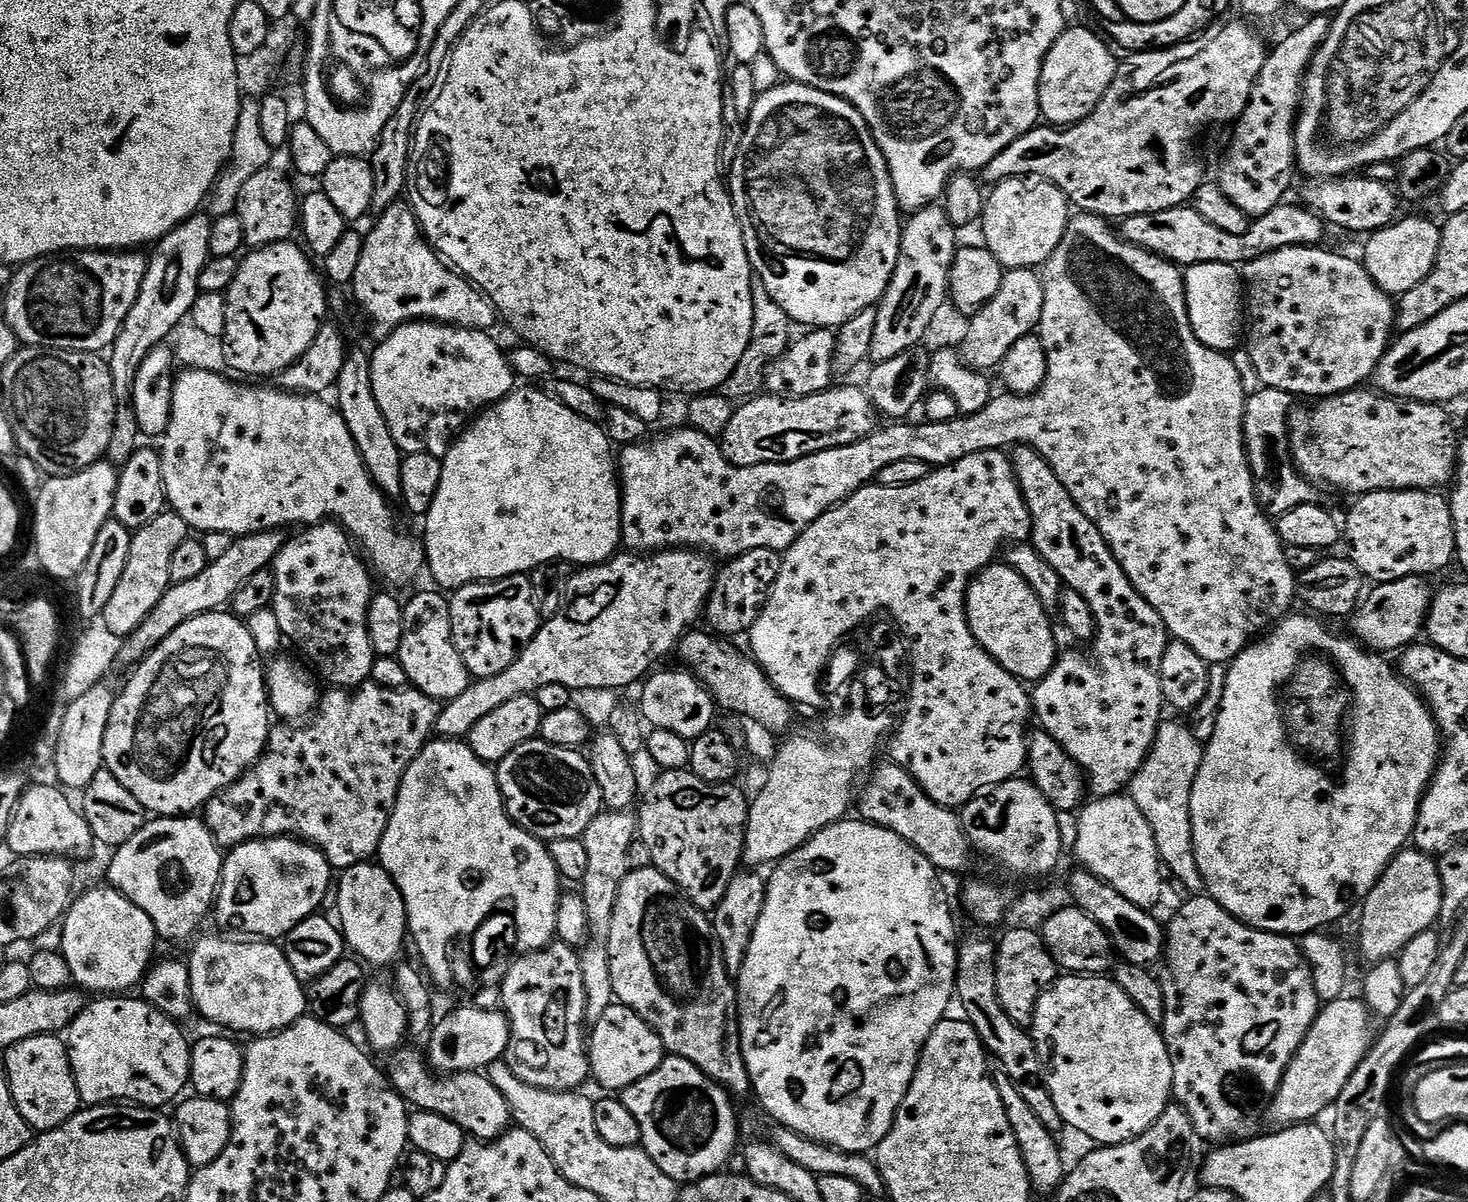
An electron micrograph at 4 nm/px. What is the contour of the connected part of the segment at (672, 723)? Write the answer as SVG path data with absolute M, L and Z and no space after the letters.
M675 667L665 672L653 671L643 681L638 711L645 725L670 730L670 734L678 734L683 740L691 742L713 727L715 720L712 719L718 713L718 705L696 675L683 667Z

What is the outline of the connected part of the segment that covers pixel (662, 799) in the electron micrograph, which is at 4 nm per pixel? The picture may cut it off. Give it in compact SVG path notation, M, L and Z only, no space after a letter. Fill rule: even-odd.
M691 770L659 775L638 804L638 839L646 842L652 867L673 880L695 908L711 913L741 867L750 801L735 783L707 784Z

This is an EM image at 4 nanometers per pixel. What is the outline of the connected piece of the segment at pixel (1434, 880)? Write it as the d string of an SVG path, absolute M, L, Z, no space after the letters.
M1414 846L1405 847L1390 862L1390 866L1378 878L1370 894L1362 901L1364 917L1360 920L1360 952L1369 965L1381 964L1384 960L1396 960L1400 952L1418 934L1435 929L1442 910L1442 882L1438 878L1436 860Z

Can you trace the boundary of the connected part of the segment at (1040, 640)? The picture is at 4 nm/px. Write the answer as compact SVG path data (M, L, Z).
M1003 562L993 563L982 572L975 573L964 598L964 608L968 611L968 625L974 638L999 662L1011 676L1021 682L1040 680L1056 665L1056 636L1052 633L1050 613L1034 594L1034 590L1023 578Z

